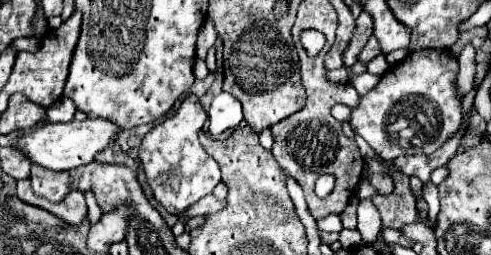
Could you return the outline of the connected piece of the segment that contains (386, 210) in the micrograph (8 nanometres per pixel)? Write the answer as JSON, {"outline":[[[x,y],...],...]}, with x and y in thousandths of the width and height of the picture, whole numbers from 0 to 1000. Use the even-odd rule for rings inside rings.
{"outline":[[[796,631],[788,635],[788,655],[800,690],[804,745],[792,765],[768,757],[758,773],[756,792],[776,831],[780,894],[817,902],[825,878],[849,871],[849,816],[845,816],[841,753],[833,737],[833,694],[804,667],[796,639]]]}

